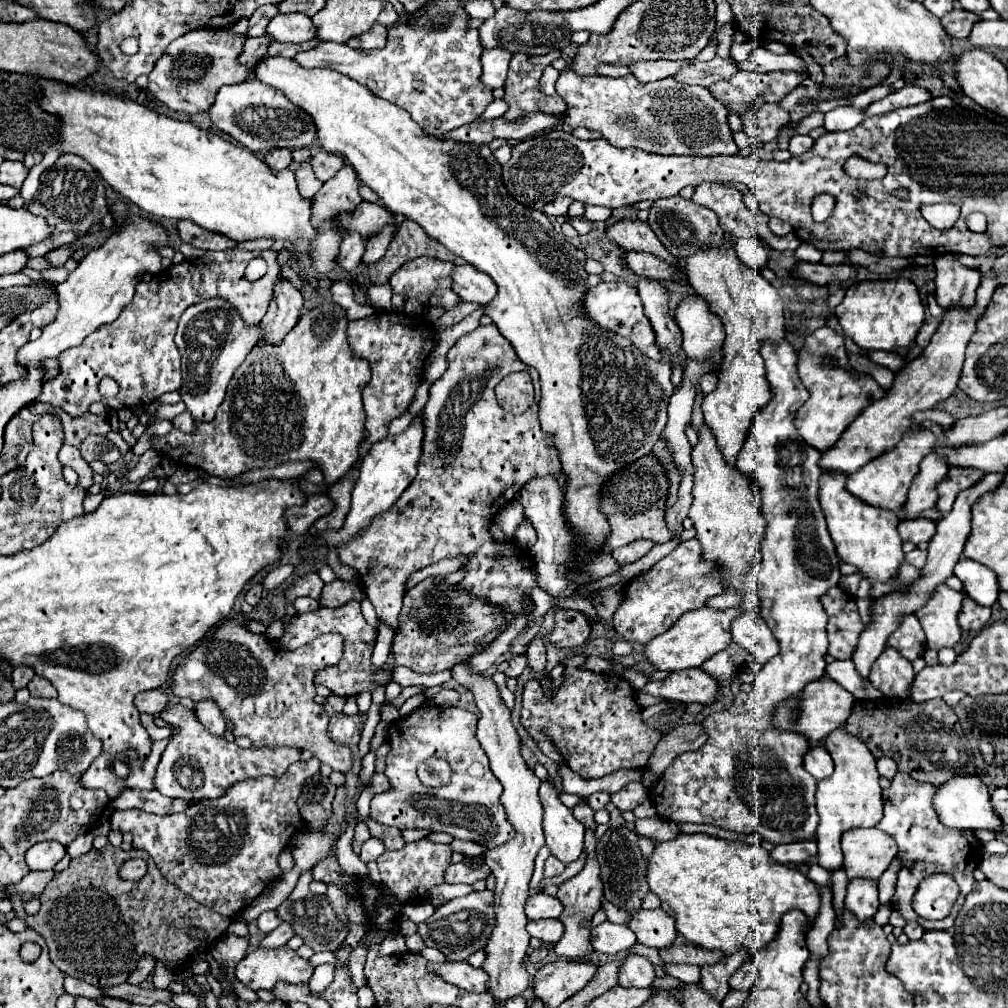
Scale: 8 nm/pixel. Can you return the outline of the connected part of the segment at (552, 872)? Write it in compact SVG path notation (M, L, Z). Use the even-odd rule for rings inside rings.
M548 858L546 860L546 864L544 864L544 878L552 878L552 876L558 876L558 874L562 874L564 872L564 864L560 862L560 860L556 860L556 858Z

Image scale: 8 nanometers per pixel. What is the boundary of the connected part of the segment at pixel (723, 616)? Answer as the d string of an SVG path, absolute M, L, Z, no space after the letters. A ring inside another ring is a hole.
M698 608L688 614L684 614L668 632L656 636L652 642L646 644L646 656L658 670L686 670L686 668L700 668L706 660L710 660L714 654L722 652L730 642L730 624L740 616L742 608L726 608L726 610L714 610L714 608Z

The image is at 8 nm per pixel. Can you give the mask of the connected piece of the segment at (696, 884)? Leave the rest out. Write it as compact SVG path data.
M680 832L672 840L658 842L648 860L646 880L688 942L706 950L718 948L724 954L738 946L760 952L776 936L786 910L798 908L814 920L820 908L818 888L798 868L778 864L762 846L728 842L708 834Z

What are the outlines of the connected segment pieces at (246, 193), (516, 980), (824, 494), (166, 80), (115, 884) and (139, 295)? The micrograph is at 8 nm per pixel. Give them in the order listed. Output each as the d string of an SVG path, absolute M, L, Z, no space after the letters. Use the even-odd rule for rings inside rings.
M36 78L36 84L42 90L40 108L48 114L54 114L60 118L62 126L58 132L56 142L44 152L44 160L34 166L24 180L20 194L24 202L28 204L34 196L40 172L46 170L46 166L52 166L56 158L62 154L78 154L88 164L94 166L96 172L126 200L136 204L148 214L164 216L164 218L188 218L196 222L198 226L224 234L232 240L250 240L260 236L274 236L282 240L312 240L314 230L310 226L310 200L304 200L298 192L298 184L292 170L272 170L266 162L262 162L258 156L248 152L244 146L232 144L218 134L210 134L208 130L202 130L190 122L180 122L176 118L168 118L164 114L158 114L146 106L140 106L128 98L110 96L94 90L80 90L76 86Z
M460 662L460 666L454 666L452 672L454 672L454 680L458 680L460 684L468 686L474 692L476 704L482 714L478 720L478 726L476 726L478 728L476 738L490 758L492 774L504 786L500 802L506 810L508 822L516 830L516 836L512 840L508 840L506 844L502 844L498 848L490 848L484 854L484 862L490 866L492 876L496 878L496 888L494 888L496 926L484 946L486 960L484 960L482 968L488 974L488 982L486 982L488 994L492 994L496 1004L502 1006L508 998L522 994L530 984L530 976L524 966L524 956L528 952L528 942L530 942L530 936L526 932L528 920L524 914L524 904L526 904L528 890L530 890L528 884L530 884L532 872L534 872L534 858L536 858L538 850L544 846L542 804L538 800L540 780L526 766L526 762L520 754L520 738L516 734L516 728L510 722L510 710L504 706L494 680L482 678L480 674L470 674L466 662Z
M834 470L822 472L818 498L838 556L848 564L858 566L860 576L870 578L870 582L888 582L888 578L896 576L896 570L904 560L902 538L898 536L896 530L898 526L896 514L892 510L880 510L868 506L866 502L860 502L860 498L848 494L846 476Z
M192 30L170 42L166 52L158 58L154 70L148 74L148 90L172 110L188 114L206 112L214 104L220 86L240 84L254 76L254 68L238 62L244 42L244 34L234 34L230 30Z
M106 844L100 850L90 850L74 858L66 870L56 872L40 896L42 908L36 916L24 912L24 900L24 894L10 896L16 918L24 920L28 928L34 928L46 940L52 962L64 974L86 980L96 988L126 982L136 970L138 958L146 954L154 956L170 970L176 970L180 962L188 962L188 956L198 946L206 948L220 938L232 922L172 886L148 852L136 848L124 852L112 844ZM130 858L144 858L148 862L148 872L138 882L118 878L120 866ZM192 926L202 928L208 934L208 942L188 938Z
M210 250L202 258L196 258L192 262L184 260L168 270L162 270L150 282L140 282L136 286L132 306L128 306L128 310L124 310L124 314L120 314L120 318L112 322L112 326L100 326L96 334L90 334L86 338L84 346L60 354L62 374L54 380L44 382L38 400L66 408L70 416L80 416L88 412L88 406L92 402L102 400L102 396L98 394L98 384L104 376L110 376L120 384L120 394L108 398L108 406L116 410L134 408L138 404L150 404L166 392L180 390L180 352L174 344L174 334L182 312L196 302L208 298L224 298L228 302L234 302L236 310L248 326L254 326L264 318L268 310L276 278L278 266L274 250ZM254 256L262 256L268 262L268 274L256 282L248 282L244 278L244 270Z

